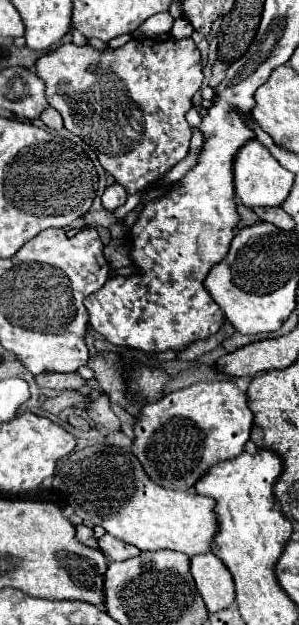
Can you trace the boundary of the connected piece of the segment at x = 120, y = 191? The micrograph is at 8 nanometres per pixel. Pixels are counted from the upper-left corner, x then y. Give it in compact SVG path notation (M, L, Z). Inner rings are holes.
M113 183L113 185L109 185L109 187L105 189L105 193L103 193L101 199L103 199L103 207L105 207L107 211L113 211L113 209L121 207L121 205L127 201L125 187L121 187L119 183Z

